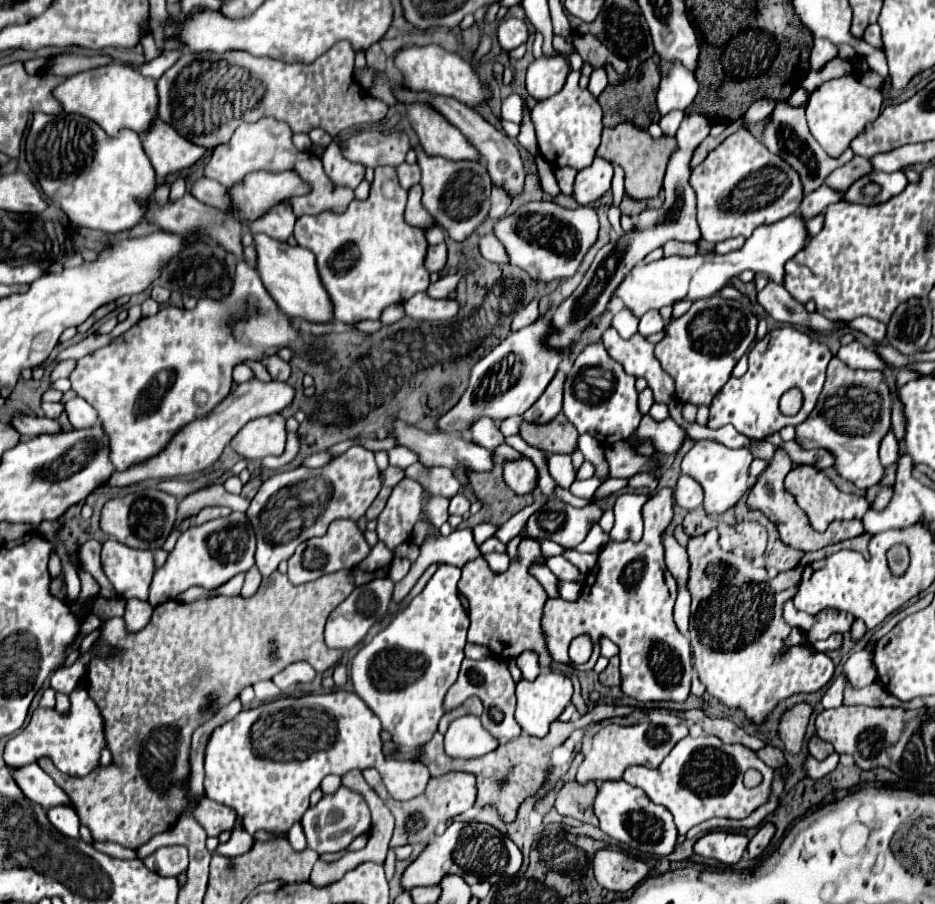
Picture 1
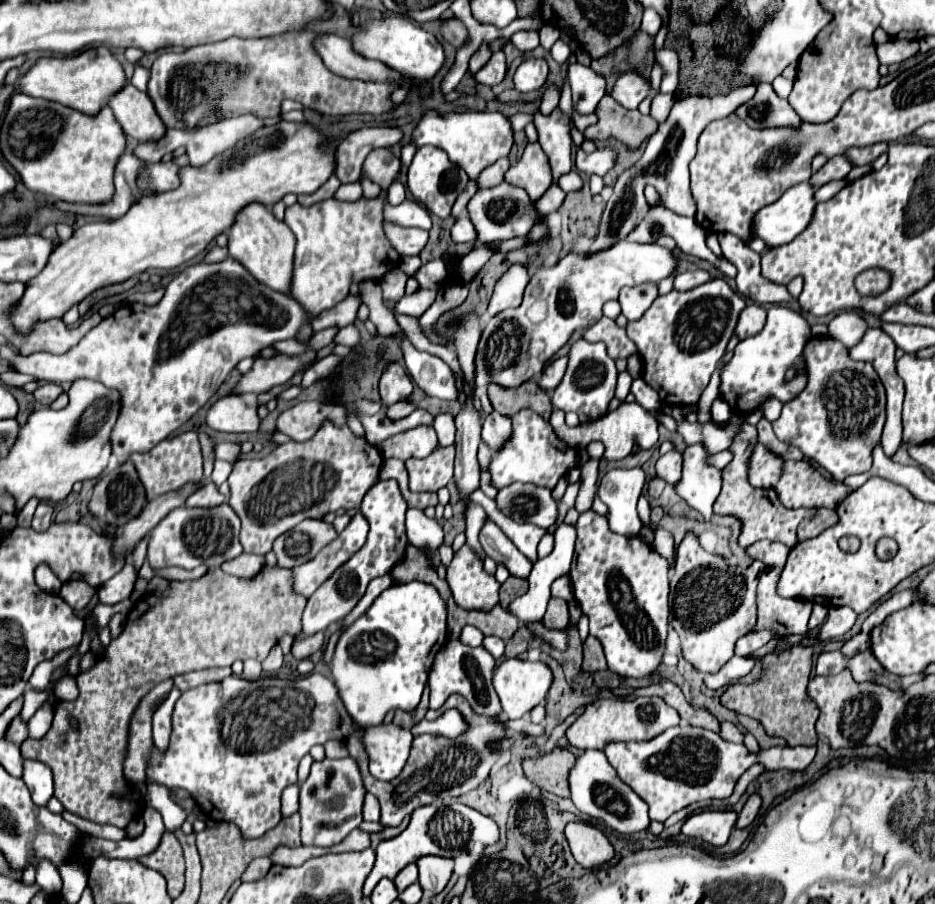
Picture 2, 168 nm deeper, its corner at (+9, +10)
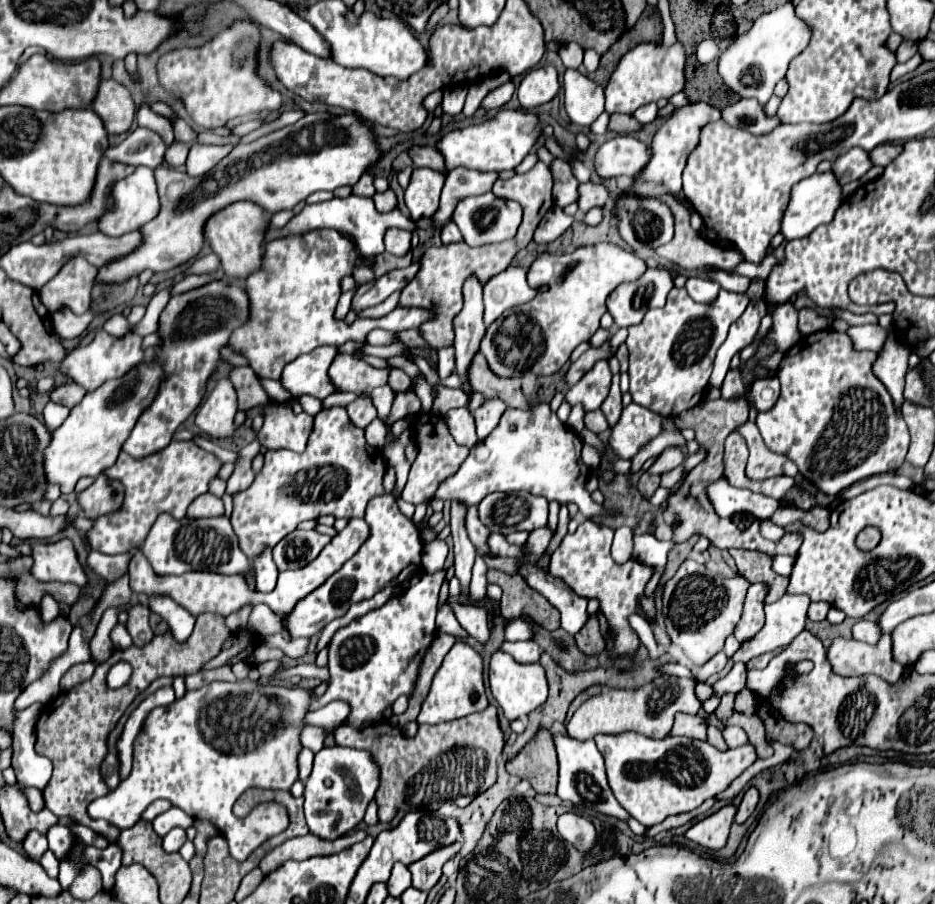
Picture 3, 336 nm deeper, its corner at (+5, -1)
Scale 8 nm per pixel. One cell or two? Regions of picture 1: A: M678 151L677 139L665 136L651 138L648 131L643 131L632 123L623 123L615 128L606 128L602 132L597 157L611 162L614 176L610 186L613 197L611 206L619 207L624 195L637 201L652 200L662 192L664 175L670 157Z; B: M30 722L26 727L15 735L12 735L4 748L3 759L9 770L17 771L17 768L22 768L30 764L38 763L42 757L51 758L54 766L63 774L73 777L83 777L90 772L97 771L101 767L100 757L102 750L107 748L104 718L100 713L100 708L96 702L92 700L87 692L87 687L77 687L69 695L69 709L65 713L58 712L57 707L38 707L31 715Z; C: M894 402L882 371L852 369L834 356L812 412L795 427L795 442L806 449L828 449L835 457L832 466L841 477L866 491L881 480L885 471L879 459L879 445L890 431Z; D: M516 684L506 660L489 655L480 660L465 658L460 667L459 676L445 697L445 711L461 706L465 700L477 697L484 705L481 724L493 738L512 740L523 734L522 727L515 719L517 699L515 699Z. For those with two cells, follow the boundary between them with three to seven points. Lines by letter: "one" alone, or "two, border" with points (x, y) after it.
A: two, border (612, 164), (615, 163), (623, 171), (625, 194)
B: one
C: one
D: one

